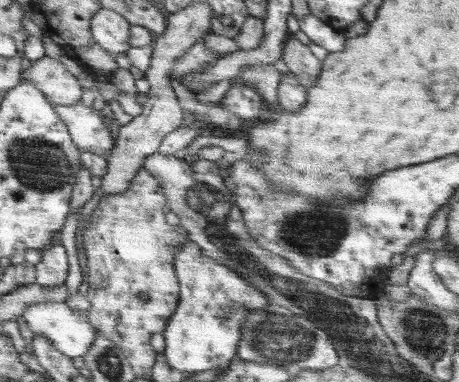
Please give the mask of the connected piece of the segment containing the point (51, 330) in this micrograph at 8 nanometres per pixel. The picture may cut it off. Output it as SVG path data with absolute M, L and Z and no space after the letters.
M67 302L32 303L22 317L27 321L27 325L33 333L49 338L55 349L67 355L67 358L83 358L98 334L98 331L88 322L86 314L75 311Z

